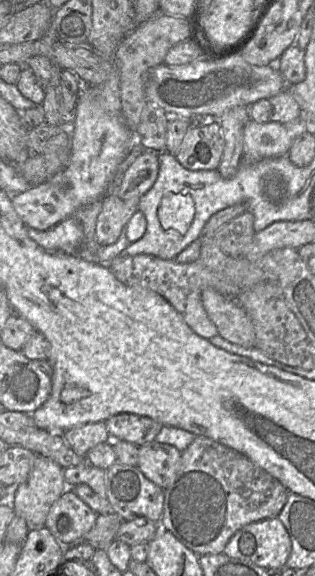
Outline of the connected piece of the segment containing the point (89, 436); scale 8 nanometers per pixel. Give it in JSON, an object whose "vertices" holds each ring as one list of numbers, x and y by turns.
{"vertices":[[104,421,86,423,65,430,64,440,79,456,86,457,87,452,96,445,110,441,110,434]]}

